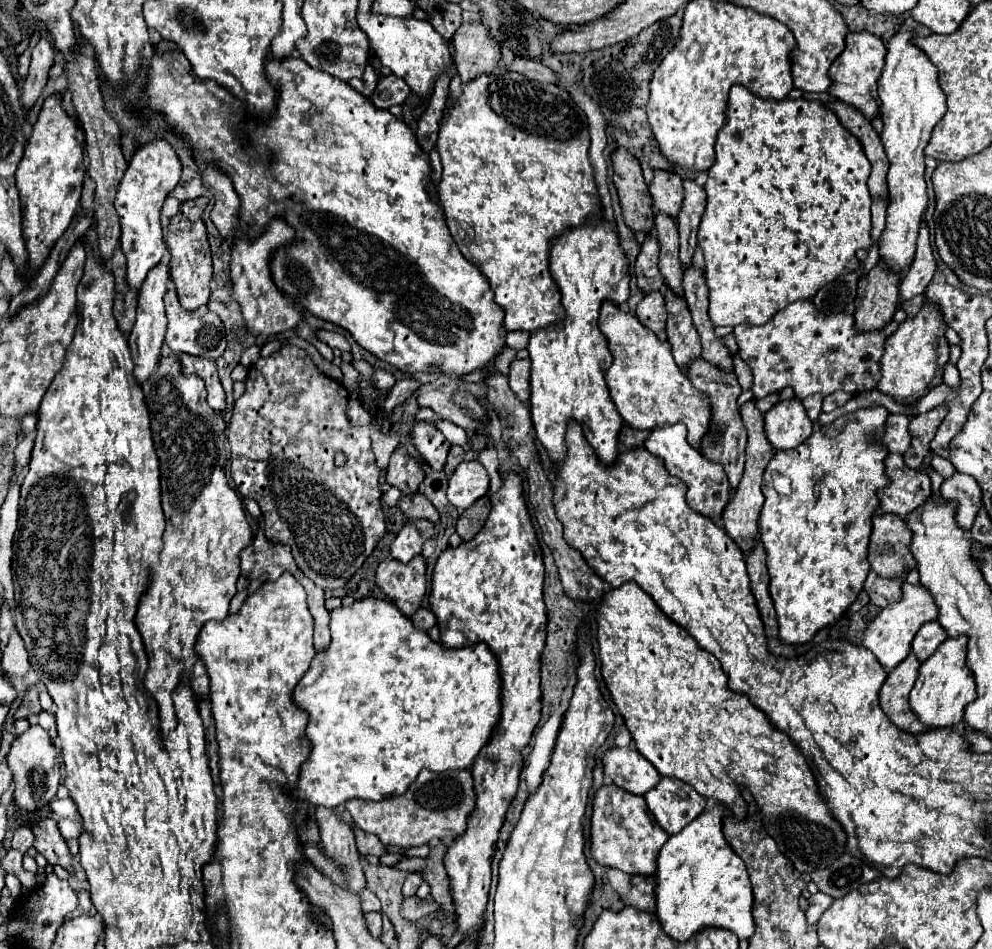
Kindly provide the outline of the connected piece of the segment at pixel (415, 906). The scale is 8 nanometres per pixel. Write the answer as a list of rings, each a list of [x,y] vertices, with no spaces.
[[[413,895],[413,897],[405,897],[403,917],[411,919],[411,921],[419,921],[421,917],[431,915],[431,913],[435,913],[439,909],[441,909],[441,905],[431,895],[425,897],[425,899],[419,899],[417,895]]]

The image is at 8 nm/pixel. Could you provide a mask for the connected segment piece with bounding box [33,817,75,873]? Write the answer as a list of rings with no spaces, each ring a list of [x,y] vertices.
[[[49,817],[49,819],[41,819],[37,825],[33,825],[33,833],[35,833],[35,847],[37,851],[47,859],[49,865],[61,865],[65,867],[69,873],[73,873],[73,855],[67,847],[67,841],[63,839],[57,823]]]

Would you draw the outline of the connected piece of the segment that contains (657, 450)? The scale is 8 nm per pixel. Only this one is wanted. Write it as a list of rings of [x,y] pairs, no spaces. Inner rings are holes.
[[[683,423],[657,427],[655,431],[651,431],[649,439],[645,441],[645,447],[647,447],[647,451],[651,451],[653,455],[663,459],[665,469],[669,471],[669,475],[679,477],[687,485],[687,489],[689,489],[687,505],[695,513],[701,513],[701,515],[709,517],[711,521],[719,521],[721,515],[723,515],[725,505],[729,503],[729,495],[731,495],[731,485],[727,481],[727,473],[723,473],[723,467],[719,463],[709,461],[697,449],[693,449],[687,443],[685,437],[687,437],[687,429],[683,427]]]

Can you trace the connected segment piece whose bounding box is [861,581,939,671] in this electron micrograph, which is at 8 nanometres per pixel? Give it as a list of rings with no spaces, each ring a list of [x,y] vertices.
[[[909,581],[903,583],[901,587],[901,599],[895,603],[889,603],[867,627],[861,645],[865,645],[869,651],[875,653],[875,657],[879,659],[879,663],[883,663],[883,667],[887,671],[895,669],[911,651],[911,643],[915,639],[915,633],[921,629],[921,625],[925,621],[933,621],[939,615],[939,607],[933,599],[933,595],[927,591],[927,587],[923,587],[921,583],[911,585]]]

